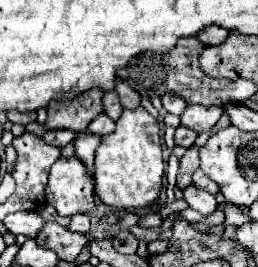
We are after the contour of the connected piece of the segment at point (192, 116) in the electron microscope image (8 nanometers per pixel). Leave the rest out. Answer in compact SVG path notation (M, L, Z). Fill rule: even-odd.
M188 105L180 117L180 125L200 133L210 131L222 115L222 107L202 107L202 105Z

